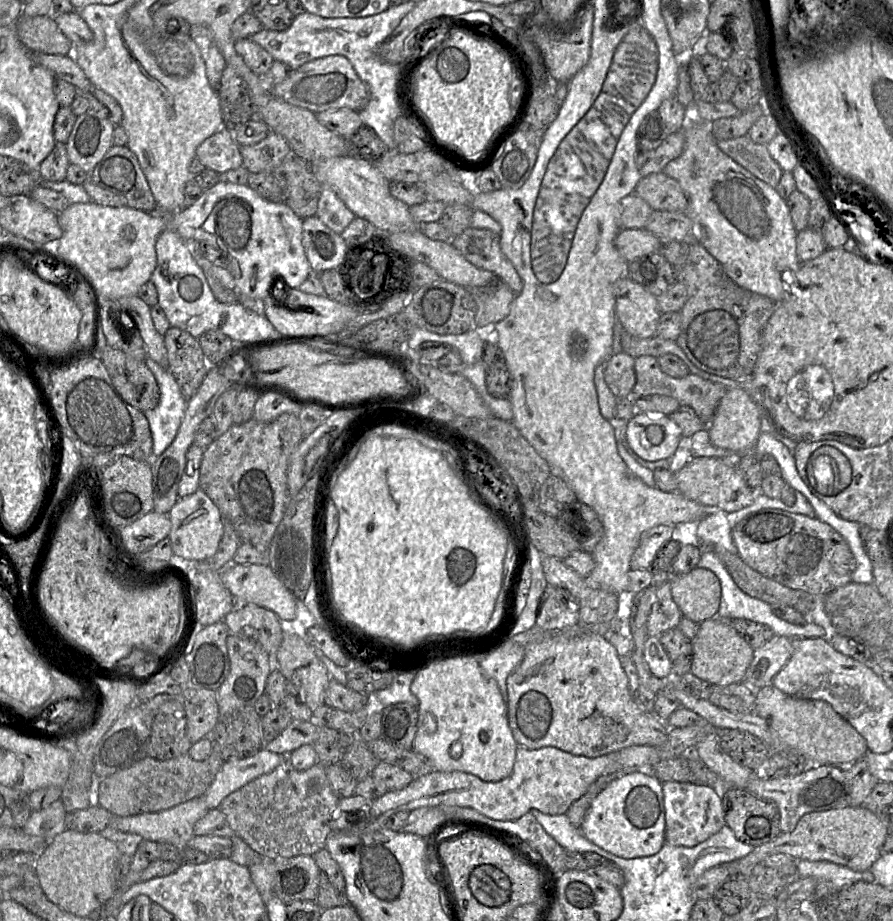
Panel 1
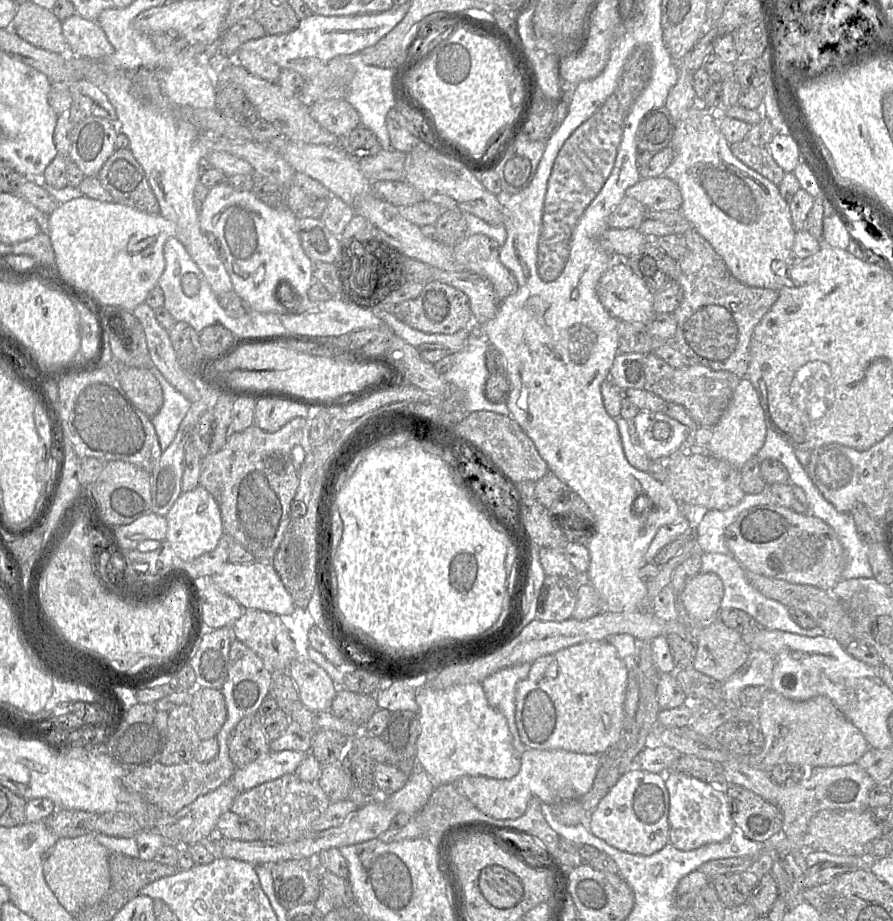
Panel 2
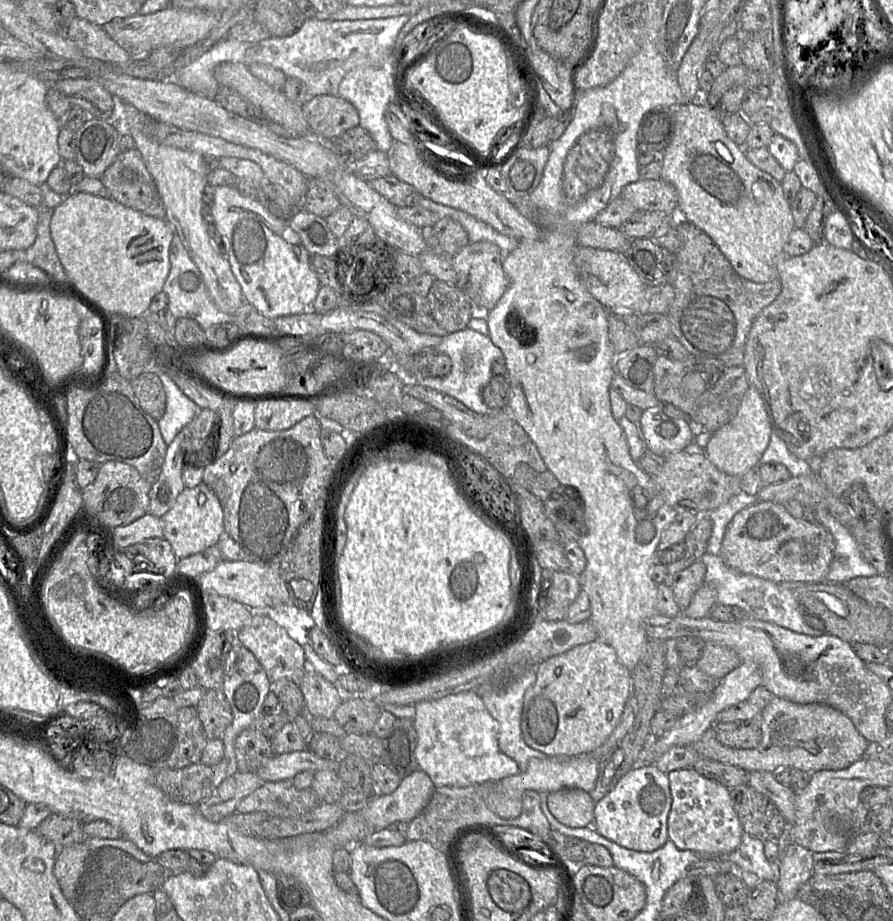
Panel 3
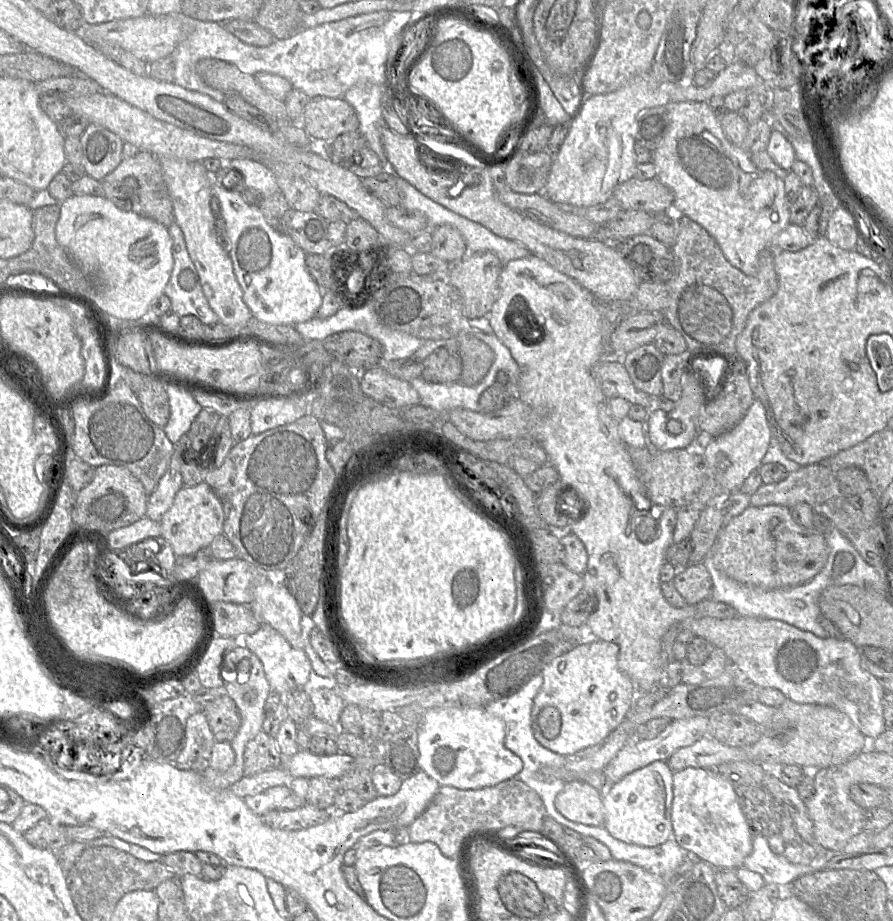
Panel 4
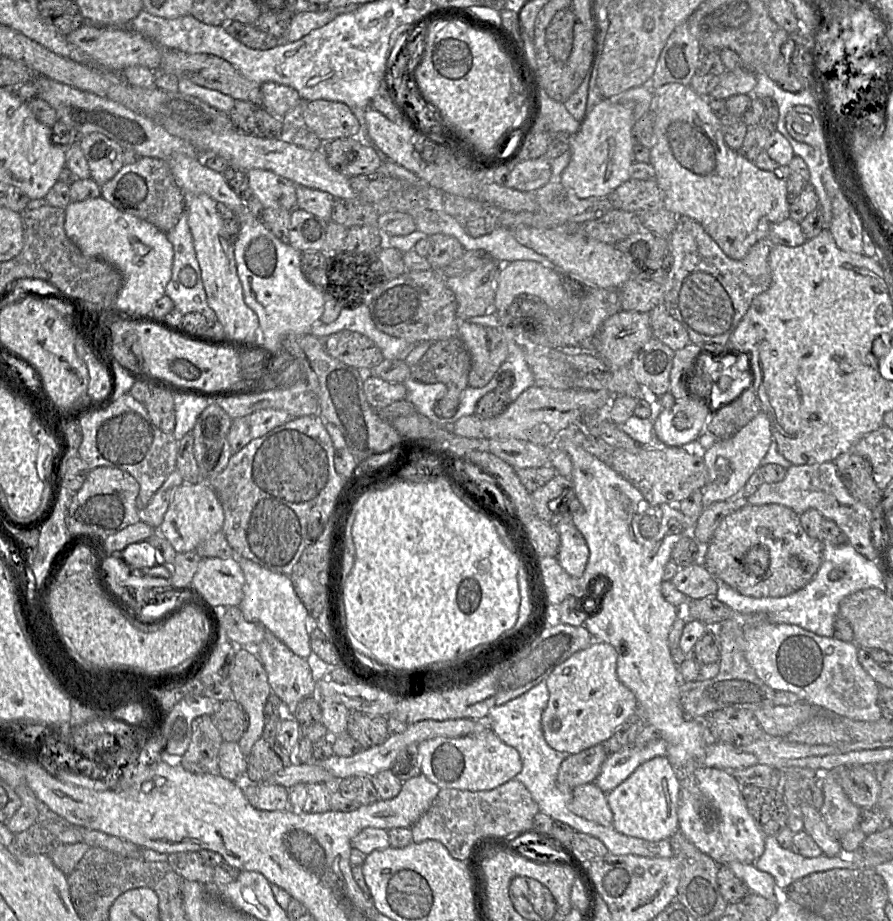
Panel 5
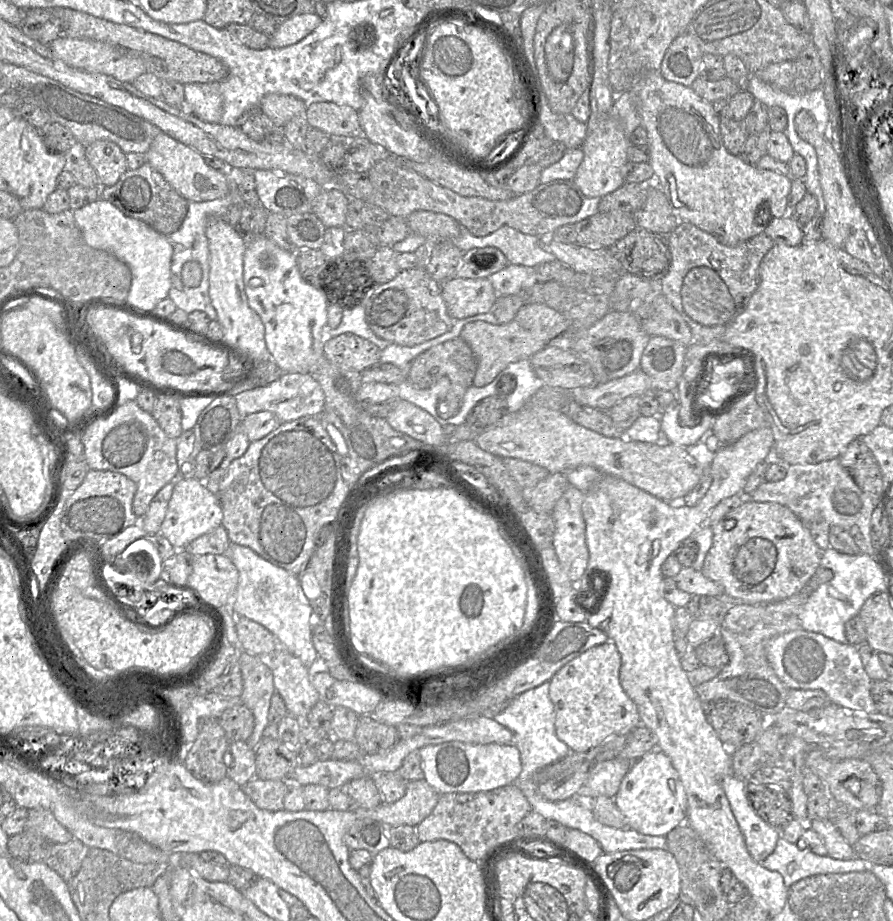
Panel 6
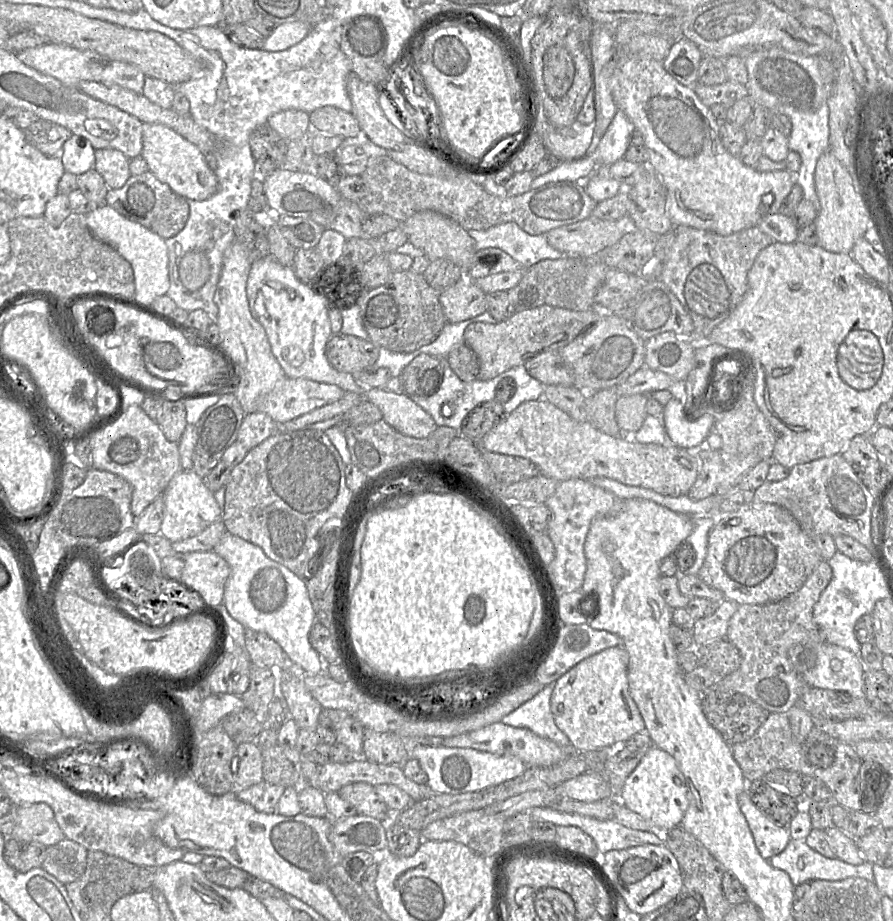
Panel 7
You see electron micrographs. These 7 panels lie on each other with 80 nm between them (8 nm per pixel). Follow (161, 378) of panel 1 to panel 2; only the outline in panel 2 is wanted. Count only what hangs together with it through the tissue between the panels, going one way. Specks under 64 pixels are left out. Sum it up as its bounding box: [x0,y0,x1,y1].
[149,365,192,452]

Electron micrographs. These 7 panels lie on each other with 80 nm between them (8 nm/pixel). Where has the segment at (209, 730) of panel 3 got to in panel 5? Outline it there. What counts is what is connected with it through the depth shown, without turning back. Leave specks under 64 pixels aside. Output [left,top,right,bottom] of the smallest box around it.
[212,699,248,742]

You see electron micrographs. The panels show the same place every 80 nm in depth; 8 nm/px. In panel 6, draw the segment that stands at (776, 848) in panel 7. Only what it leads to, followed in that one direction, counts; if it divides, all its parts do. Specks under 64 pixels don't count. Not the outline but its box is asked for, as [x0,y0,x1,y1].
[722,775,781,863]

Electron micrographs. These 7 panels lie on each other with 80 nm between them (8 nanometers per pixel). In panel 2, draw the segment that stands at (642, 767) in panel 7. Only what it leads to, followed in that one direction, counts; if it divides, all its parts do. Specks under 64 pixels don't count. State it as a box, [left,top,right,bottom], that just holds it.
[586,767,669,856]

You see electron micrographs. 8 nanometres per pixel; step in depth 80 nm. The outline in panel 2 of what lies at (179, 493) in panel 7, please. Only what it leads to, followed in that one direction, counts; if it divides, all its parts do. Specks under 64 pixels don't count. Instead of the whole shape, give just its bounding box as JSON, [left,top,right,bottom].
[165,485,225,562]

